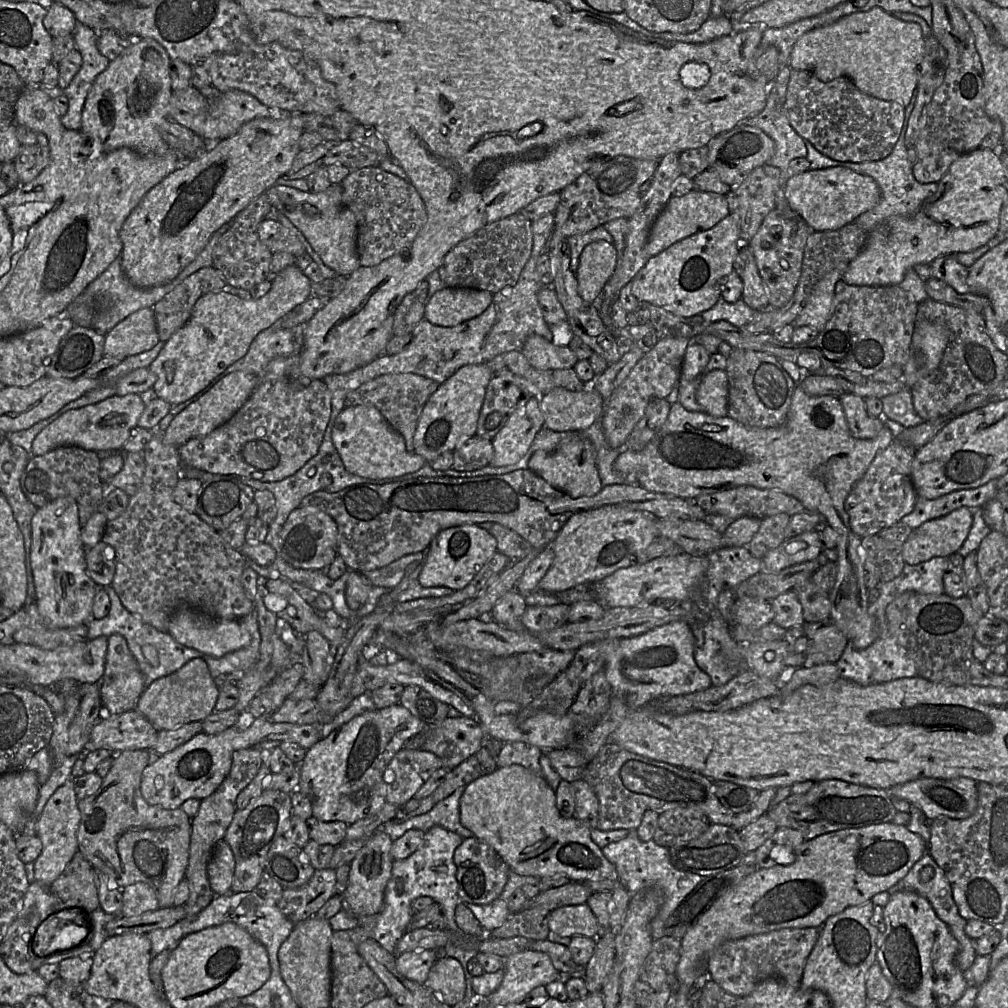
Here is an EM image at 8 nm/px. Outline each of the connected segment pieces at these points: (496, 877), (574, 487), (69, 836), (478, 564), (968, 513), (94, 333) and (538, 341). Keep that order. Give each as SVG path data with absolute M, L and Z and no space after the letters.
M476 837L465 838L454 852L457 892L462 903L484 905L499 898L507 883L509 866L486 842Z
M588 439L561 441L553 452L538 450L529 459L528 469L572 498L591 497L603 488L596 465L596 450Z
M67 782L52 794L36 821L36 836L42 842L42 852L34 861L35 881L50 886L65 870L78 851L77 831L79 823L78 798L73 783Z
M466 524L445 529L435 536L427 548L426 561L418 582L424 588L446 587L454 592L461 590L496 552L496 539L478 525Z
M958 508L941 518L912 529L902 546L906 564L916 565L933 557L949 557L965 542L973 522L973 510Z
M74 326L50 359L46 376L76 378L104 357L105 335L94 328Z
M538 334L525 340L521 352L537 370L573 368L578 358L567 345L556 345Z

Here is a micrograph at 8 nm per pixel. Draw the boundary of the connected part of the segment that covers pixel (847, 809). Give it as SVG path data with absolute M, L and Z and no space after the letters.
M824 779L814 782L813 786L802 794L790 794L766 812L778 828L786 827L800 831L805 840L822 834L847 828L857 828L871 824L891 822L897 810L891 801L888 790L854 784L839 779Z

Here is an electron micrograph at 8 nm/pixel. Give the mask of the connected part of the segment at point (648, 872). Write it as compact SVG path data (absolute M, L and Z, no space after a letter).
M637 829L629 830L625 838L610 843L601 850L607 860L615 866L618 876L617 881L624 885L630 898L644 889L655 889L663 894L663 904L651 921L651 936L653 940L664 937L666 920L681 901L702 881L703 877L676 869L671 863L669 849L657 845L653 839L646 842L641 841Z

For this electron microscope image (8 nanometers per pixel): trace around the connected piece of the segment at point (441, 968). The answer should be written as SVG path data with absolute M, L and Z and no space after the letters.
M447 956L437 959L423 985L450 1007L460 1002L466 992L465 976L460 962Z

